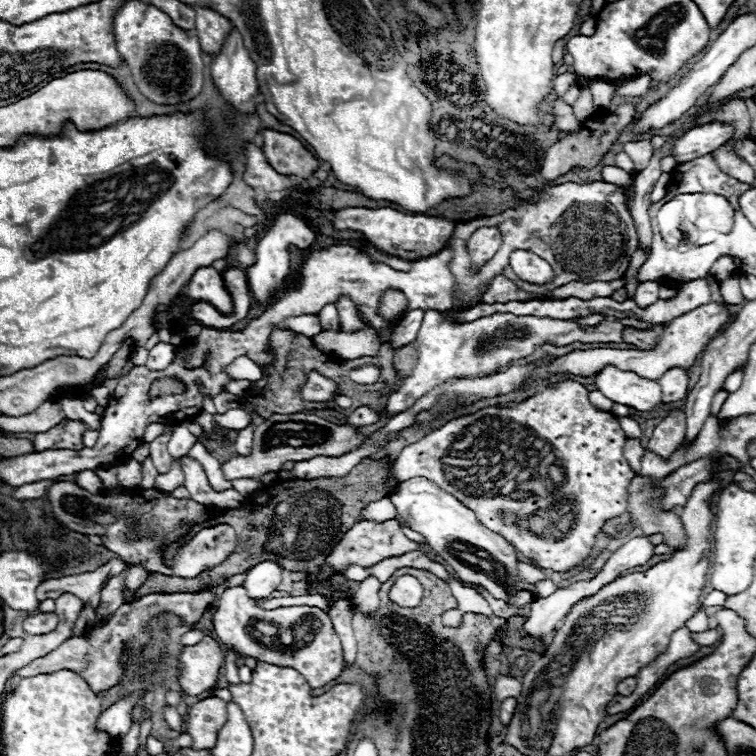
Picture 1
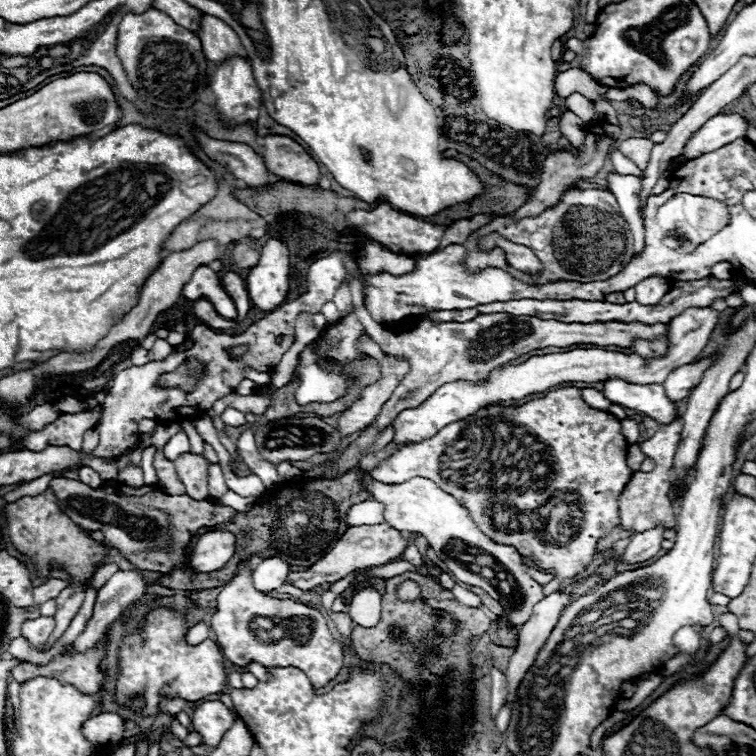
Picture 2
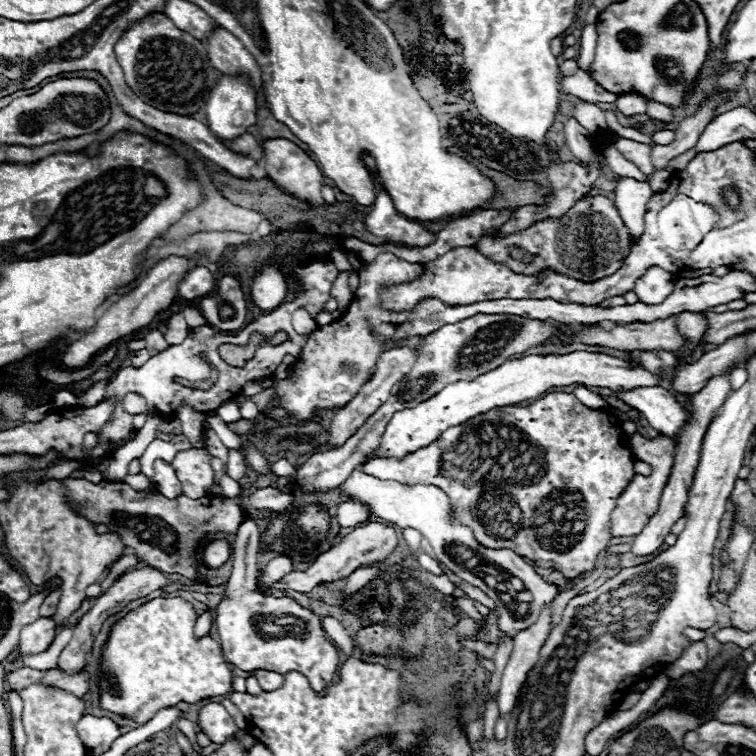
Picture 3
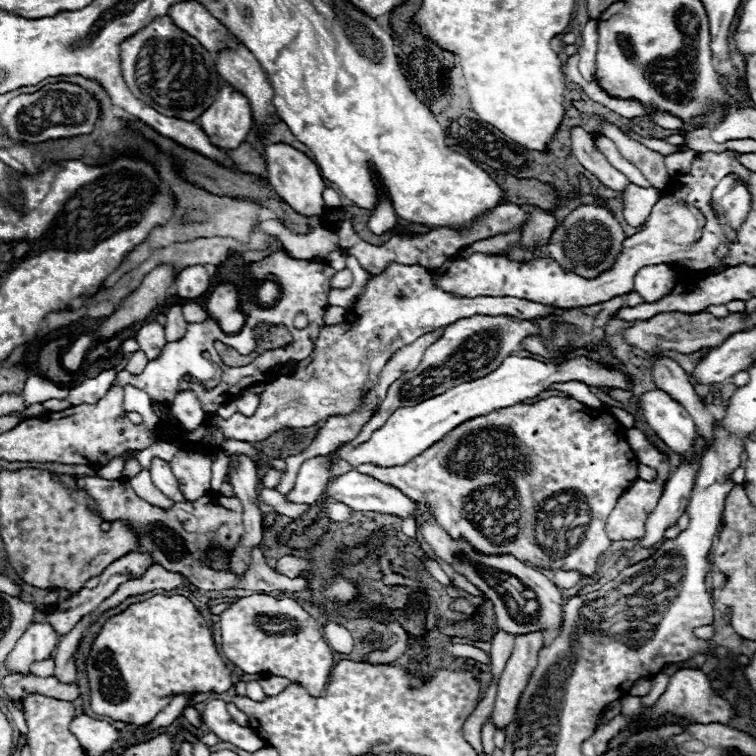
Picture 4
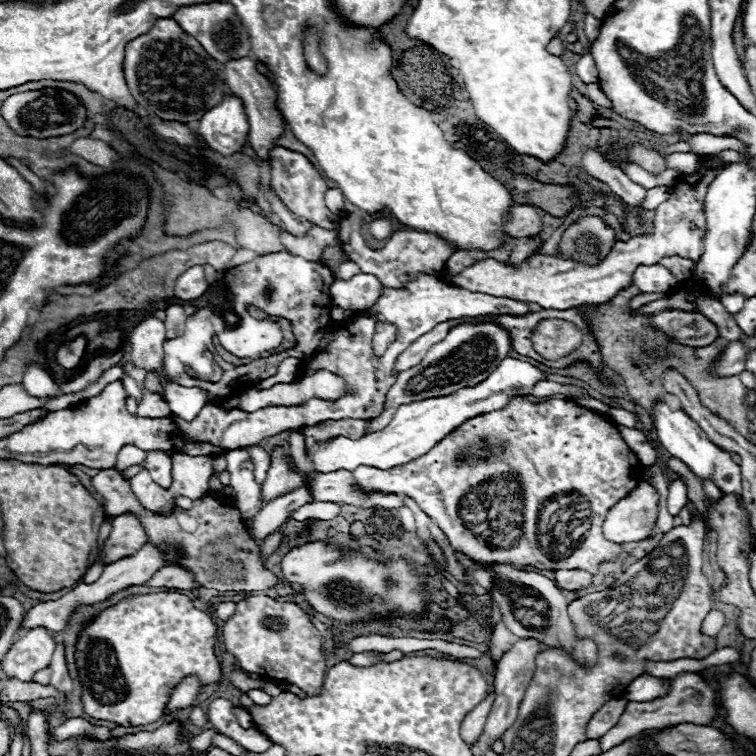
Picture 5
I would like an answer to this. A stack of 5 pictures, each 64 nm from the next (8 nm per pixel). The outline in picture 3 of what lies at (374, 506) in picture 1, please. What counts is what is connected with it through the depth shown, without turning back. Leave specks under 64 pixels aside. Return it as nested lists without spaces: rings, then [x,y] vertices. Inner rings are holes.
[[[346,502],[338,508],[338,522],[344,528],[352,528],[360,522],[366,522],[368,516],[372,514],[372,510],[366,504],[358,504],[358,502]]]

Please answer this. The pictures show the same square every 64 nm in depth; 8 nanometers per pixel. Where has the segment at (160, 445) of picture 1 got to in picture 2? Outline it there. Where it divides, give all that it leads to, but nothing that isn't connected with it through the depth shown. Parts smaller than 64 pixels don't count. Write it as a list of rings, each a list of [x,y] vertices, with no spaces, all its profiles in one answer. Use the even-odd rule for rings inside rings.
[[[178,422],[171,424],[158,424],[154,435],[151,438],[151,443],[167,443],[178,430],[180,430],[181,425]],[[158,450],[158,452],[154,454],[153,466],[156,468],[160,486],[162,486],[162,490],[164,490],[168,496],[182,496],[182,494],[186,494],[184,484],[182,484],[182,482],[178,480],[178,476],[176,476],[174,462],[168,460],[162,450]]]

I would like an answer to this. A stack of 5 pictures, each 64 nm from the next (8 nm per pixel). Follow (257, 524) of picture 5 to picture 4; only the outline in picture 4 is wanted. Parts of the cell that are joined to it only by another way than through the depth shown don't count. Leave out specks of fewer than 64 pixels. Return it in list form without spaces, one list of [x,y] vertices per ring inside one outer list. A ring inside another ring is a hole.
[[[316,456],[316,460],[306,460],[302,464],[294,490],[290,494],[286,494],[288,500],[292,500],[296,504],[312,504],[328,488],[328,484],[324,484],[324,480],[336,478],[340,474],[354,470],[354,466],[346,460],[336,460],[336,462],[332,462],[332,468],[330,468],[330,456],[328,456],[328,470],[326,470],[324,460],[326,460],[326,456]]]

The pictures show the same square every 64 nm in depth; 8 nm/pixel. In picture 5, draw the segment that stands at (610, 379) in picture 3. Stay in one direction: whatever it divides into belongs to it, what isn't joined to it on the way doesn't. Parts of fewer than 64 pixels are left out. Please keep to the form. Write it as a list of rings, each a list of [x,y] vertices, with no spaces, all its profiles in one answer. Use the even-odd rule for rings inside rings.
[[[504,358],[500,366],[480,384],[460,388],[454,394],[448,396],[438,396],[438,398],[426,398],[414,404],[402,404],[390,424],[378,432],[372,432],[368,436],[362,436],[360,440],[350,440],[350,438],[336,438],[324,446],[314,446],[310,460],[314,462],[314,468],[318,472],[336,472],[336,470],[354,470],[360,464],[374,466],[374,468],[394,468],[400,464],[406,464],[422,454],[426,454],[438,440],[442,440],[446,434],[450,434],[458,424],[466,422],[468,418],[474,418],[478,414],[486,414],[498,408],[504,408],[510,398],[514,396],[530,396],[532,388],[540,382],[546,380],[546,374],[532,366],[530,362],[522,362],[516,358]]]

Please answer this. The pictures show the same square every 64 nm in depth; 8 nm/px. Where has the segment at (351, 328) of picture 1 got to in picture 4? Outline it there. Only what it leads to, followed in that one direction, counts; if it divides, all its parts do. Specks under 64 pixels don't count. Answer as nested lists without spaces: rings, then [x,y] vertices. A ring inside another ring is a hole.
[[[344,268],[344,270],[336,272],[336,276],[332,278],[330,286],[332,286],[332,288],[340,288],[340,290],[348,288],[348,286],[350,286],[350,270],[348,270],[348,268]]]

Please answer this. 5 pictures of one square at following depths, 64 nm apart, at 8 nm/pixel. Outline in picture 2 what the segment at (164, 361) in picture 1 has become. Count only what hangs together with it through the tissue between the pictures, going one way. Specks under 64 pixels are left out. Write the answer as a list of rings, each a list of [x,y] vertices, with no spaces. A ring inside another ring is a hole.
[[[158,338],[158,340],[154,342],[154,348],[149,350],[149,360],[163,360],[170,352],[172,352],[172,346],[170,346],[166,340],[160,340],[160,338]]]

